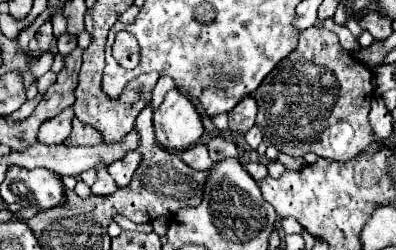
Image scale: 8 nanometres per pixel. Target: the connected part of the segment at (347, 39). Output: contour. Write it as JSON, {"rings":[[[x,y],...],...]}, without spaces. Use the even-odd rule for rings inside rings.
{"rings":[[[322,20],[322,28],[336,33],[340,44],[342,44],[342,48],[346,48],[346,51],[350,54],[356,54],[358,52],[360,44],[358,44],[356,36],[346,26],[337,25],[334,20]]]}

